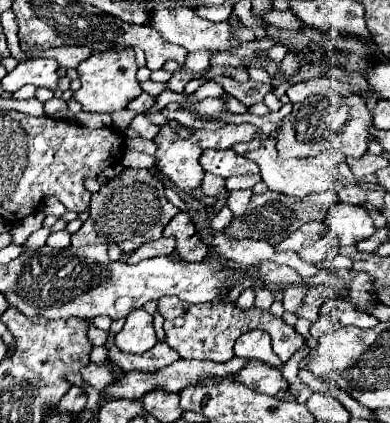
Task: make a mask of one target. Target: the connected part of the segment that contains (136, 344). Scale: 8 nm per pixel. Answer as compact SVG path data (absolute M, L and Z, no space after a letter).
M133 309L125 321L123 331L117 335L117 347L125 353L145 353L155 347L157 335L153 317L145 309Z

